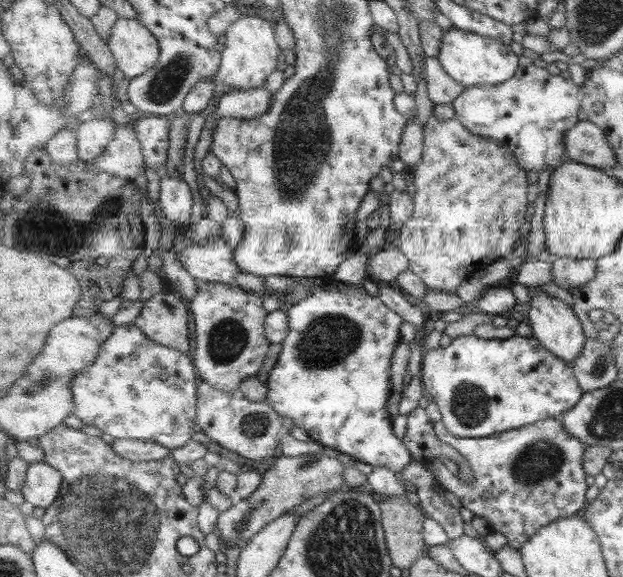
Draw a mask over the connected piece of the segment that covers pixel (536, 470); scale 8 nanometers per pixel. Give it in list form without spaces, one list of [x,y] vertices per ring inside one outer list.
[[[561,417],[558,419],[549,418],[538,425],[532,425],[530,431],[536,431],[532,437],[540,442],[530,445],[522,445],[522,441],[512,439],[514,431],[505,431],[488,438],[463,438],[452,435],[443,421],[434,423],[434,427],[438,439],[457,449],[468,460],[475,475],[472,481],[463,481],[440,460],[426,461],[439,485],[444,490],[455,494],[466,509],[473,511],[476,516],[483,517],[494,530],[503,533],[508,538],[510,546],[520,550],[533,535],[538,533],[541,527],[554,523],[558,518],[575,515],[587,507],[589,486],[586,483],[587,473],[583,463],[587,445],[568,431],[565,424],[561,422]]]

